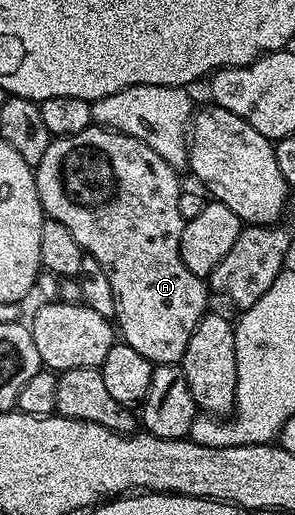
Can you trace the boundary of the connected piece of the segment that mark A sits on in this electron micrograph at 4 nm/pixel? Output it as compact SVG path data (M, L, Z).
M91 126L85 128L80 134L51 139L48 150L44 150L44 158L40 158L40 162L34 168L34 181L36 182L38 197L42 203L43 213L49 219L68 226L72 238L76 238L76 242L81 246L83 253L96 258L96 262L100 262L100 266L104 266L104 274L108 274L108 282L112 285L112 298L116 298L114 320L121 339L128 346L132 346L132 350L144 354L144 358L148 358L151 364L155 366L178 364L181 361L184 350L188 350L188 338L192 338L196 326L208 312L208 308L206 308L207 281L201 276L192 274L192 270L188 270L188 266L184 266L184 262L180 258L180 238L182 237L182 225L184 223L180 214L180 198L184 191L184 185L178 181L178 176L179 173L176 169L168 162L164 162L164 158L160 158L160 154L156 154L156 150L152 150L152 146L144 146L144 142L140 142L136 138L101 126Z

